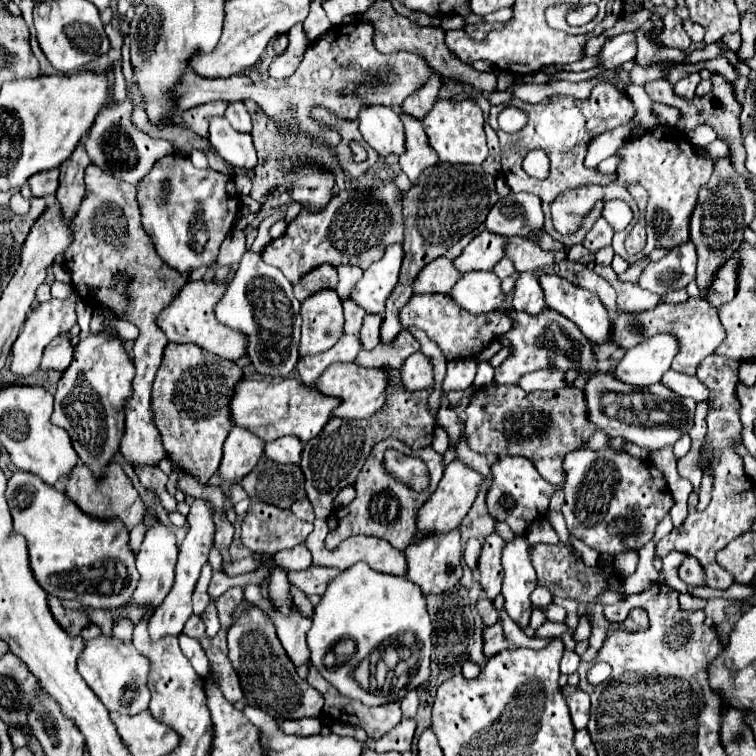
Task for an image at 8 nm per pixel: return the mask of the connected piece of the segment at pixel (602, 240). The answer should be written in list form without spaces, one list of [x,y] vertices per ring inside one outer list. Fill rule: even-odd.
[[[599,218],[593,224],[593,228],[587,232],[587,236],[583,240],[583,246],[587,250],[599,250],[603,246],[609,246],[611,238],[613,238],[613,228],[609,226],[609,222],[605,218]]]

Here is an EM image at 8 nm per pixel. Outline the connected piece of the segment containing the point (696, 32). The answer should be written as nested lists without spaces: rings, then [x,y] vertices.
[[[685,18],[685,20],[683,20],[683,28],[685,28],[685,32],[689,34],[689,38],[691,38],[695,44],[704,41],[705,28],[703,28],[703,26],[699,26],[699,24],[691,22],[689,18]]]

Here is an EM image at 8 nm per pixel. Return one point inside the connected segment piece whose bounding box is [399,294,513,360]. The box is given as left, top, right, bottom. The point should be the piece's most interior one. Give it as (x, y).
(460, 334)

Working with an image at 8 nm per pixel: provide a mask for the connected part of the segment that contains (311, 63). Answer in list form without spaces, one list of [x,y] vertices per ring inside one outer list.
[[[349,22],[333,26],[323,36],[313,40],[305,52],[301,66],[291,78],[265,78],[261,82],[251,82],[247,76],[231,76],[227,80],[203,80],[187,70],[181,76],[179,84],[173,88],[173,102],[177,110],[189,110],[213,100],[233,102],[251,98],[279,126],[291,131],[302,130],[312,139],[315,137],[330,147],[336,147],[341,136],[313,119],[313,108],[323,106],[341,120],[353,120],[357,118],[363,104],[401,106],[401,102],[411,92],[415,92],[431,74],[433,70],[429,64],[411,52],[379,54],[373,48],[371,22]]]

